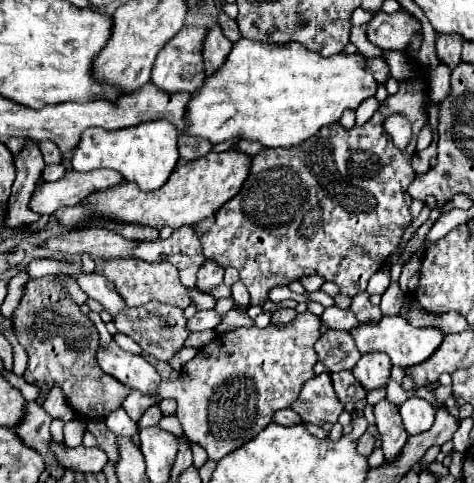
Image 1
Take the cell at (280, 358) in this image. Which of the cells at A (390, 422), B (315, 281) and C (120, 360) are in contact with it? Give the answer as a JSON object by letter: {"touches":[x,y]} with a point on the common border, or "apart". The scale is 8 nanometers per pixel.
{"A":"apart","B":"apart","C":{"touches":[157,389]}}

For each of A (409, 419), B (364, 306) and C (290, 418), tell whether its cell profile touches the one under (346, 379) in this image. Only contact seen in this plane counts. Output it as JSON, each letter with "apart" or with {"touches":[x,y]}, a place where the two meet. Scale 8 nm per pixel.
{"A":"apart","B":"apart","C":"apart"}

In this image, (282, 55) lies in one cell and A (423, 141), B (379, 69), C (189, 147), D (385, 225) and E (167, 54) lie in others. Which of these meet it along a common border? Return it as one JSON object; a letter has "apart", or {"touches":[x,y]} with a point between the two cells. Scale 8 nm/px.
{"A":"apart","B":{"touches":[369,71]},"C":{"touches":[198,137]},"D":{"touches":[304,140]},"E":{"touches":[200,86]}}

